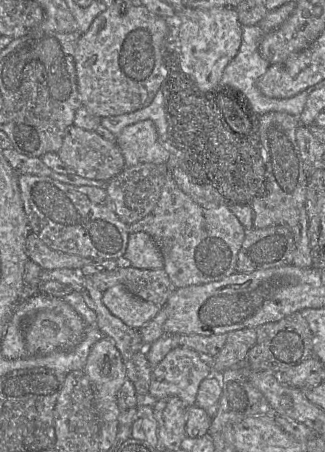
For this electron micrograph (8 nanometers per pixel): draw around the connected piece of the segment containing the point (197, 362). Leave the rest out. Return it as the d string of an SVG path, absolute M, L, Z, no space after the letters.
M176 347L152 368L149 401L178 397L189 408L195 404L200 383L213 374L213 359L187 347Z

